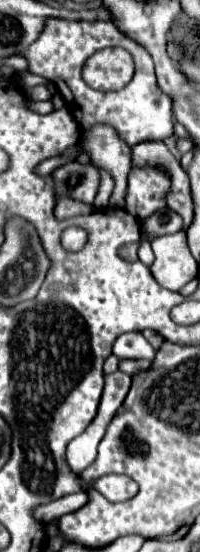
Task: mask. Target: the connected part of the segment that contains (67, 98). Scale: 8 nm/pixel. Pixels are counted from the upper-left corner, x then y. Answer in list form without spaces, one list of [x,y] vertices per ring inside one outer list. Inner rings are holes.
[[[50,18],[46,22],[44,32],[36,40],[36,44],[32,44],[24,52],[24,58],[30,62],[28,70],[32,74],[38,74],[56,84],[62,100],[66,102],[68,110],[74,114],[80,128],[90,128],[96,122],[112,124],[130,146],[136,146],[148,140],[166,140],[174,134],[172,132],[172,126],[174,126],[172,100],[156,84],[154,62],[150,54],[136,40],[120,32],[112,22],[86,22],[86,20],[72,22],[72,20]],[[108,46],[120,46],[128,50],[136,62],[136,74],[132,82],[118,92],[92,90],[82,80],[82,64],[86,62],[86,58],[90,58],[90,54]]]

